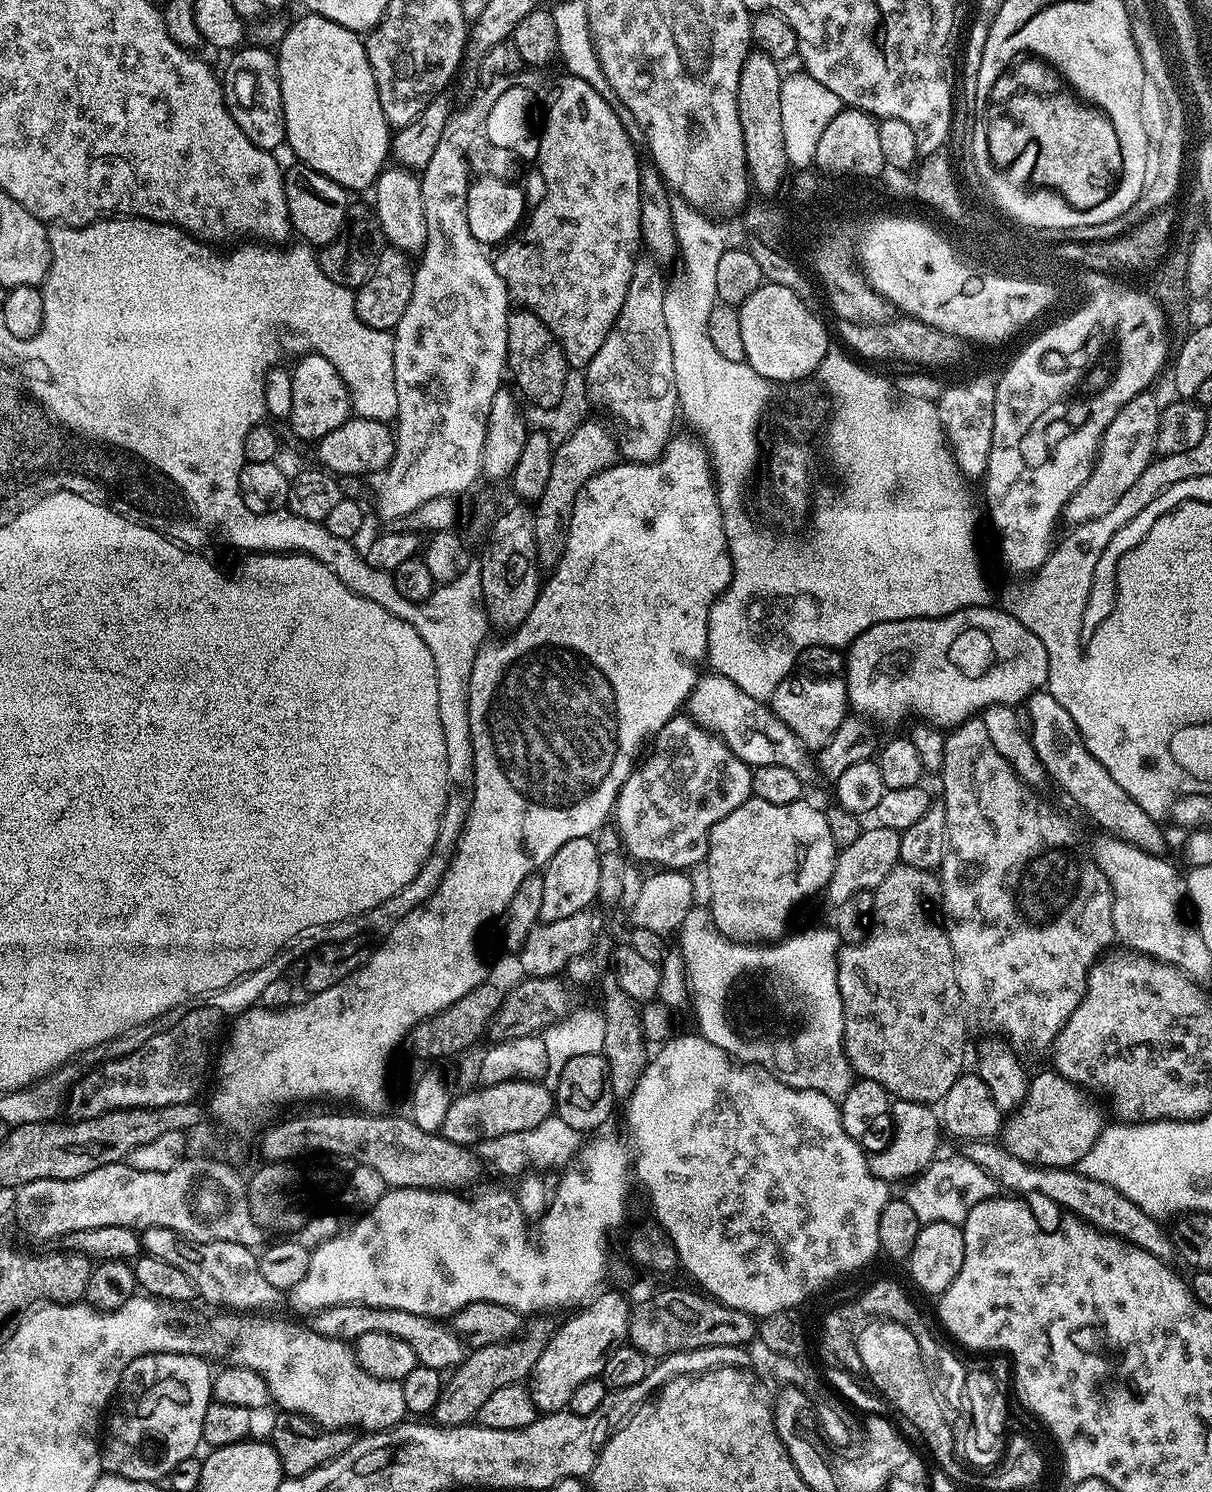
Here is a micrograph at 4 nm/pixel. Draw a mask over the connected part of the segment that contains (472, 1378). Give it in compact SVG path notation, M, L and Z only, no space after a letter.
M527 1336L517 1338L511 1344L495 1344L469 1351L460 1367L449 1375L452 1377L444 1380L440 1401L430 1413L431 1419L440 1426L473 1423L479 1417L482 1405L485 1404L486 1398L490 1398L490 1394L502 1390L502 1386L527 1381L545 1345L543 1339Z

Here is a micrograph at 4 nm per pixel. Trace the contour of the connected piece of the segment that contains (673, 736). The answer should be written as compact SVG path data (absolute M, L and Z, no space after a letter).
M677 714L672 716L670 722L666 724L656 733L652 747L654 746L650 756L628 776L626 782L620 787L619 798L616 800L616 807L614 809L614 824L616 820L616 828L620 836L620 840L625 848L623 851L631 858L631 856L640 861L646 862L664 870L671 871L687 871L692 869L691 867L700 863L700 865L707 859L708 848L709 848L709 833L713 826L717 822L721 821L722 818L726 817L727 814L732 813L735 809L742 804L742 802L751 799L752 788L752 770L751 767L742 762L740 758L728 746L726 746L724 740L708 732L705 728L699 724L694 723L692 718L686 714Z

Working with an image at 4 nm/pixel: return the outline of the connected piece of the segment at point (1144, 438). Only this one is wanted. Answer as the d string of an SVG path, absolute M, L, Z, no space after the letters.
M1146 391L1130 398L1130 402L1126 402L1126 406L1122 406L1122 410L1114 418L1114 422L1110 422L1110 426L1104 431L1100 454L1095 467L1092 468L1092 474L1079 491L1072 496L1065 509L1064 516L1066 520L1069 520L1069 525L1084 524L1088 520L1102 518L1102 514L1110 514L1110 510L1114 510L1114 506L1118 506L1118 498L1122 498L1122 494L1126 494L1126 490L1130 490L1130 486L1134 486L1134 482L1138 482L1138 478L1142 478L1142 470L1146 470L1146 466L1152 463L1157 455L1156 439L1162 411L1161 401L1156 401L1152 395L1151 391Z

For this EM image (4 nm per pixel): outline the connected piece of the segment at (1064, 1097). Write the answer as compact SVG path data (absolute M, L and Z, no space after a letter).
M1055 1070L1033 1075L1024 1103L1003 1125L1004 1147L1014 1158L1035 1164L1037 1168L1075 1169L1086 1150L1094 1146L1106 1127L1099 1106L1091 1098L1093 1099L1079 1084L1067 1080Z

